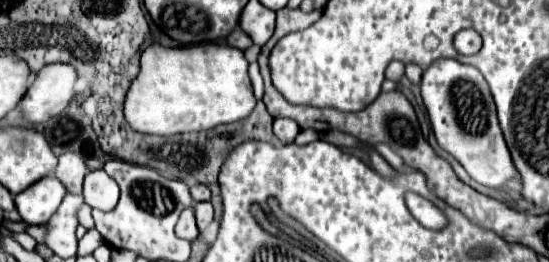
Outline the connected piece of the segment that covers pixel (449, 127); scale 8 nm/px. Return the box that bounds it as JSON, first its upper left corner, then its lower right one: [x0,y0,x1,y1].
[421,59,517,187]

